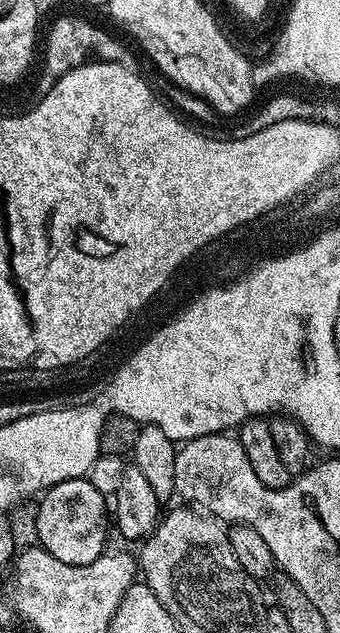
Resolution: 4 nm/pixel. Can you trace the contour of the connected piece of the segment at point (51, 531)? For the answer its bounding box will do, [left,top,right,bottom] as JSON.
[36,477,110,565]

